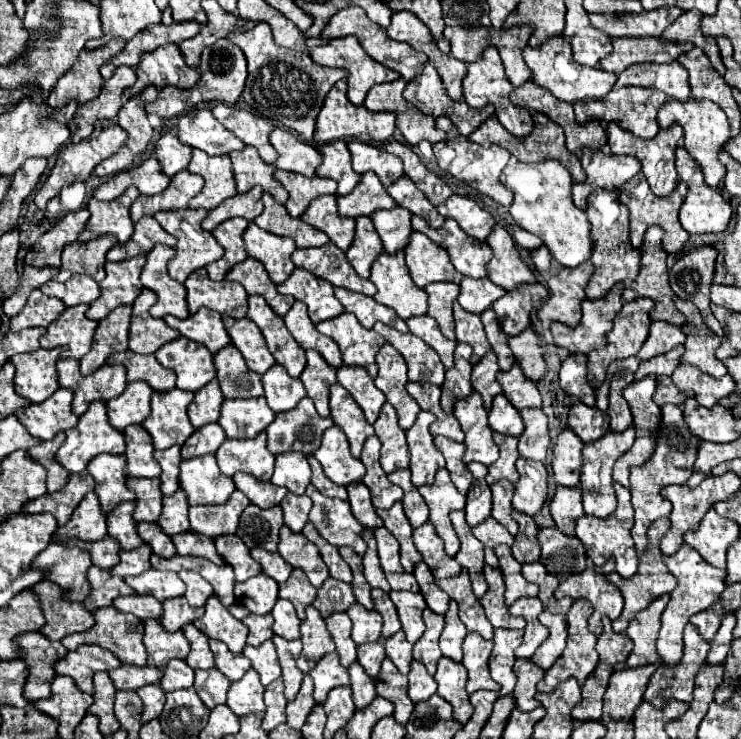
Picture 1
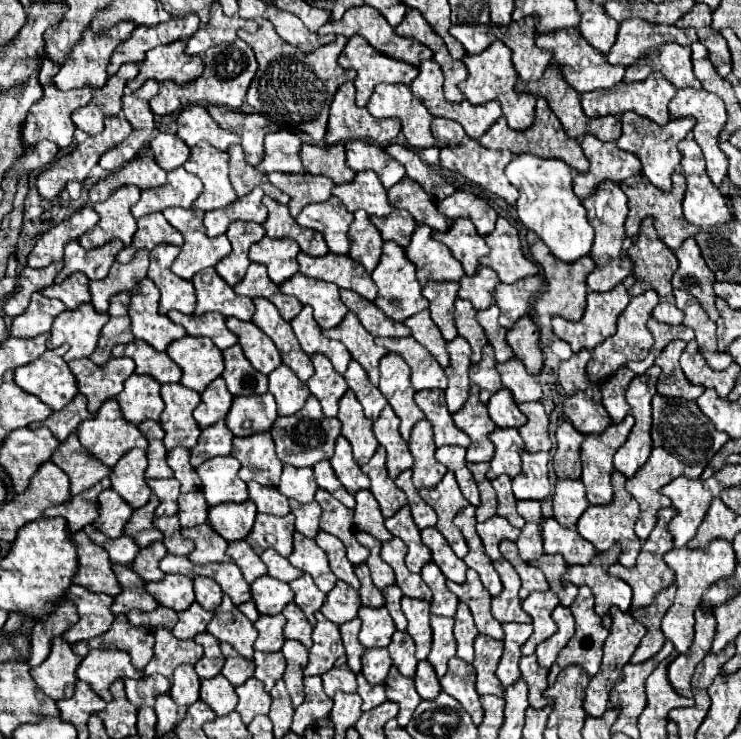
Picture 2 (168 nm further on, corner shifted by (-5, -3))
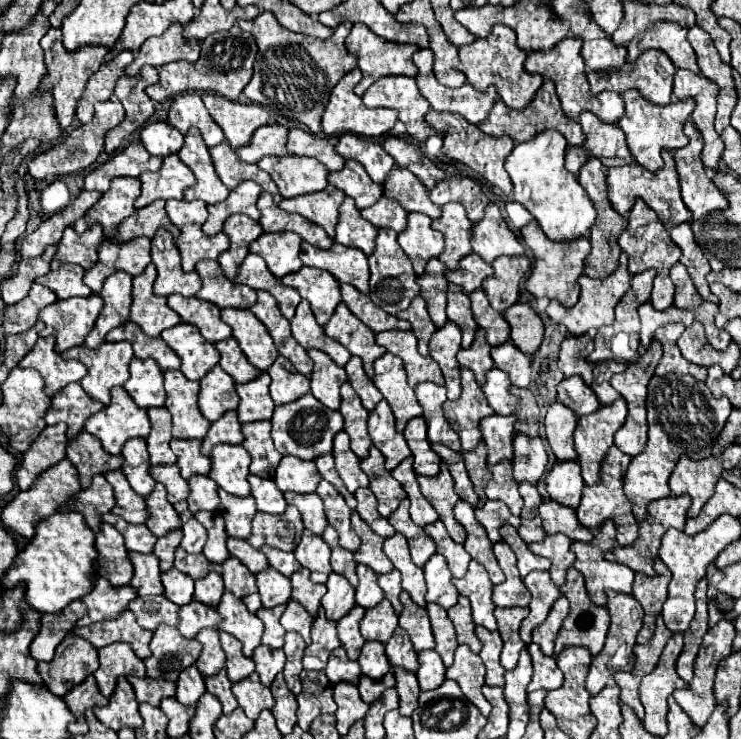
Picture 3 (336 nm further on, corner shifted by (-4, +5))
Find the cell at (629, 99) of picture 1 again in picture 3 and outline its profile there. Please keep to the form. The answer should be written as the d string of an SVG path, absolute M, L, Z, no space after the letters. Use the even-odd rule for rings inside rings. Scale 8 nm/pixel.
M647 50L643 52L637 62L633 64L625 64L619 70L605 70L605 72L589 72L589 84L591 84L591 94L599 94L603 90L611 90L617 94L623 94L631 88L639 90L639 94L643 94L643 98L647 98L649 102L657 104L657 106L667 106L673 100L671 88L673 88L673 74L675 74L675 66L671 64L671 60L667 58L667 54L663 54L661 50Z

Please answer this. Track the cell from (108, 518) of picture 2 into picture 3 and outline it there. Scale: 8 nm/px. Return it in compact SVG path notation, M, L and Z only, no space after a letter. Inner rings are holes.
M113 470L105 474L107 482L113 486L115 492L115 510L113 514L119 514L125 522L131 524L141 524L147 518L147 510L145 510L145 498L141 498L139 494L135 494L129 486L129 482L125 480L121 470Z

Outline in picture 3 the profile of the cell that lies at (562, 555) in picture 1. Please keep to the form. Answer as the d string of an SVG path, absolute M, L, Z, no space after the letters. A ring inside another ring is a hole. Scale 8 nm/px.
M553 500L543 502L539 506L539 514L543 520L543 528L547 534L565 534L571 540L579 540L579 542L591 542L593 540L593 532L585 526L579 524L575 510L561 506Z

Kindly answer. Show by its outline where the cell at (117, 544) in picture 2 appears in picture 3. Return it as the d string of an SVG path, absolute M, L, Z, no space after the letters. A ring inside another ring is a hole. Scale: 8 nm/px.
M103 514L103 522L113 524L125 538L125 548L127 550L135 550L135 552L151 552L157 538L149 532L149 528L145 524L127 524L123 518L115 516L115 514Z

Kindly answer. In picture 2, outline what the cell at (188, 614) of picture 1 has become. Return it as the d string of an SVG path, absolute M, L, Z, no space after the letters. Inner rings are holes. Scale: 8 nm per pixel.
M196 602L190 606L190 610L184 610L178 614L178 624L174 626L172 634L180 640L190 640L200 632L206 632L208 622L212 620L212 612L204 610L202 606L198 606Z

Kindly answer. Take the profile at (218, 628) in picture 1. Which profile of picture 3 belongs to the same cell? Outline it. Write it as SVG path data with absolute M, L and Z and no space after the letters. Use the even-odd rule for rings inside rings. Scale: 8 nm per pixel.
M223 592L221 602L215 610L223 618L219 630L233 634L243 644L243 654L251 656L261 642L263 622L245 608L241 598L235 598L231 592Z

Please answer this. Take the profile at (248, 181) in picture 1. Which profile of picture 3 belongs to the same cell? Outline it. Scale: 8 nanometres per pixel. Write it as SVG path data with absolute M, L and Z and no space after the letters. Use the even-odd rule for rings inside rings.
M223 142L223 144L219 144L219 146L213 146L213 148L209 148L209 152L211 152L213 164L215 164L217 176L219 176L221 182L227 184L229 188L235 188L235 186L237 186L239 182L243 182L243 180L253 180L253 182L257 182L263 190L271 192L277 204L283 200L283 196L279 194L279 188L275 186L273 178L271 178L267 172L263 172L257 164L245 164L245 162L241 162L229 142Z

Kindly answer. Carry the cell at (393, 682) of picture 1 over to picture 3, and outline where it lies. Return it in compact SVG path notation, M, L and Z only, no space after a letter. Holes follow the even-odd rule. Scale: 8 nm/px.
M393 666L393 674L395 674L395 688L399 692L399 712L403 716L411 716L411 712L417 706L417 698L419 698L419 684L413 672L407 670L399 670L399 666Z

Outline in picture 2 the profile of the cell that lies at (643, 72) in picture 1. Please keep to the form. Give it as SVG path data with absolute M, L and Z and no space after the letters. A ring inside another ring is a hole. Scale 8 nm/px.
M666 42L658 46L656 50L652 50L652 54L638 58L626 68L624 82L644 80L650 72L662 72L676 88L702 88L700 80L694 76L692 70L690 46L680 46L676 42Z

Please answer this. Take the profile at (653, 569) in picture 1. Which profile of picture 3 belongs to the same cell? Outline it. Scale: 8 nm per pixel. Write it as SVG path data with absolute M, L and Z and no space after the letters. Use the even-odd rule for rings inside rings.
M667 496L667 498L659 498L655 502L651 502L647 506L647 518L639 522L639 538L631 544L631 546L615 546L613 550L609 550L605 554L605 558L609 562L619 562L619 564L625 564L629 566L633 572L643 572L647 576L653 576L657 574L655 568L653 568L653 562L657 558L657 550L659 550L659 544L661 544L661 538L663 534L669 530L669 528L677 528L677 530L683 530L685 528L685 520L687 520L687 510L691 506L691 500L689 496Z

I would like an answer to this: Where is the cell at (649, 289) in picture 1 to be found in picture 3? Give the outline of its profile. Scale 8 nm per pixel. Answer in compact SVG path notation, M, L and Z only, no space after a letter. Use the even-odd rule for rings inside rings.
M637 198L635 206L629 212L629 224L619 236L619 246L621 250L629 256L629 272L637 274L647 268L655 268L657 276L653 282L653 292L651 292L651 304L655 310L667 310L673 306L673 282L669 278L671 266L675 266L681 258L681 250L671 242L669 230L659 222L657 214L641 200Z

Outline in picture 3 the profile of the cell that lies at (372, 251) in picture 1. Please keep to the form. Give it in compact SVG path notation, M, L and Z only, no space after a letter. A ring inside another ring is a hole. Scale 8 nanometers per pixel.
M347 196L343 206L339 208L339 224L335 232L335 242L343 246L355 246L363 250L367 256L371 256L375 250L375 238L379 228L371 226L371 222L367 222L357 210L353 198Z

